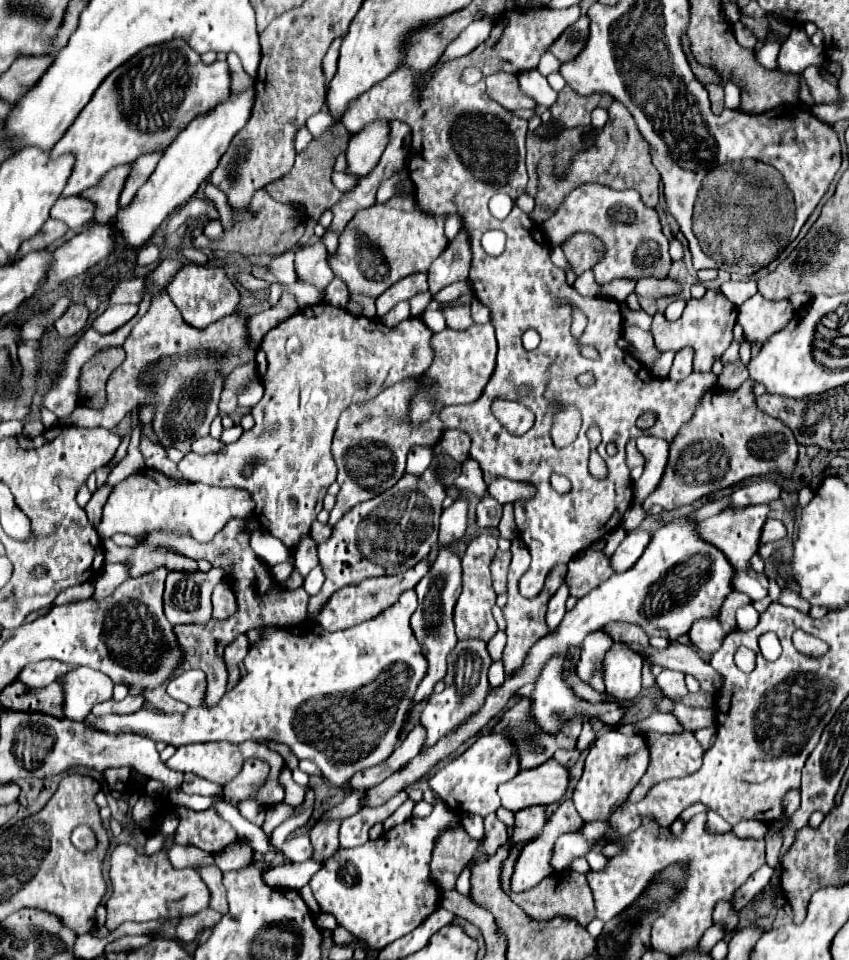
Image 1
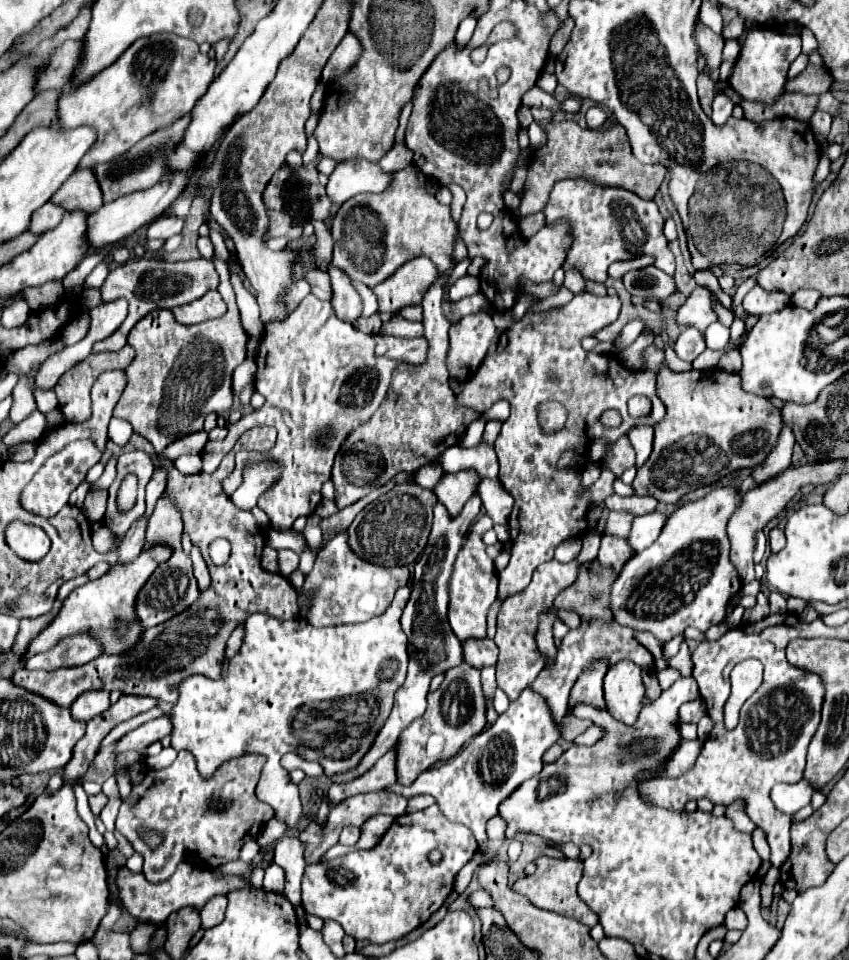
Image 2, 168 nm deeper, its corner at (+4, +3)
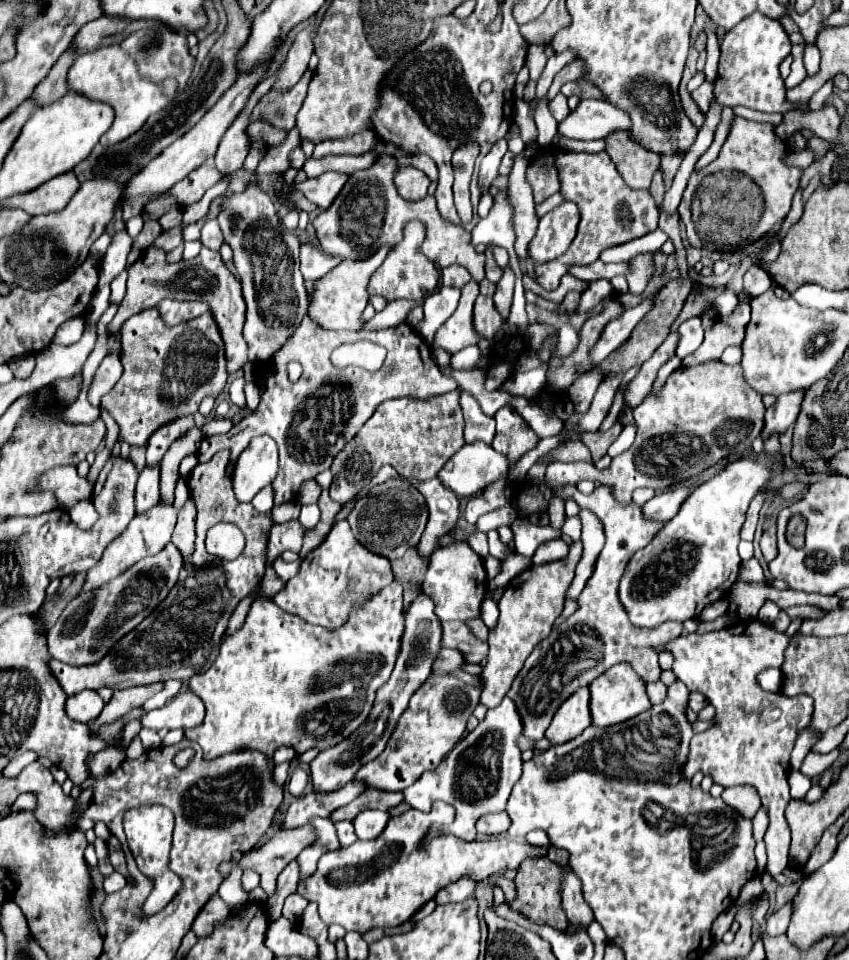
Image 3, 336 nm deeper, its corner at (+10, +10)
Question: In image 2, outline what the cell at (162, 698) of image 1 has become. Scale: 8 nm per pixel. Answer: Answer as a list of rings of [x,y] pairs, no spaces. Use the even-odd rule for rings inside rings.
[[[252,428],[240,436],[232,452],[220,462],[216,472],[212,474],[180,474],[166,458],[160,454],[152,456],[154,466],[168,468],[168,486],[166,494],[176,500],[178,510],[182,512],[184,530],[190,534],[192,544],[200,546],[210,570],[210,588],[200,592],[200,598],[180,612],[178,616],[148,628],[138,638],[134,650],[124,652],[122,656],[102,654],[90,664],[78,668],[58,668],[54,672],[30,672],[20,668],[14,672],[12,680],[24,686],[30,692],[36,692],[58,706],[70,706],[80,694],[88,690],[118,690],[122,694],[136,696],[152,696],[164,702],[176,702],[176,686],[194,674],[202,674],[206,678],[220,678],[224,666],[224,648],[232,630],[242,624],[250,614],[264,612],[270,616],[278,616],[280,620],[298,618],[298,596],[296,590],[290,588],[290,582],[284,576],[270,574],[260,568],[262,548],[266,546],[266,536],[262,534],[256,518],[250,512],[234,508],[232,500],[222,490],[222,480],[234,470],[234,454],[240,450],[270,450],[276,442],[274,428]],[[216,538],[226,538],[232,544],[230,560],[224,566],[214,566],[208,556],[208,546]]]

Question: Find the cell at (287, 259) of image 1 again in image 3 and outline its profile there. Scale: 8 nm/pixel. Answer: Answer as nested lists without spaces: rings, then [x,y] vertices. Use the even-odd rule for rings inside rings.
[[[384,245],[384,249],[378,249],[376,255],[368,257],[368,261],[342,261],[338,267],[334,267],[328,275],[314,281],[310,291],[310,307],[308,315],[318,321],[324,329],[348,329],[348,331],[360,331],[364,329],[362,313],[368,303],[368,281],[370,275],[380,267],[386,253],[392,249],[392,245]]]

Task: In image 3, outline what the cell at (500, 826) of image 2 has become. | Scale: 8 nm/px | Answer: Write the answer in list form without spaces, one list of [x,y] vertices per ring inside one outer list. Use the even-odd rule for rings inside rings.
[[[435,801],[428,815],[410,809],[392,817],[374,841],[358,841],[352,847],[324,853],[316,871],[310,877],[304,877],[304,881],[300,879],[296,893],[318,903],[318,913],[326,925],[340,925],[346,931],[366,933],[374,927],[398,927],[412,919],[442,887],[462,875],[480,881],[500,869],[518,869],[520,861],[526,857],[548,853],[546,847],[530,847],[522,842],[523,837],[508,835],[510,817],[505,811],[480,817],[476,823],[477,836],[472,842],[454,835],[442,835],[428,845],[422,843],[430,825],[450,824],[454,818],[454,807],[442,801]]]

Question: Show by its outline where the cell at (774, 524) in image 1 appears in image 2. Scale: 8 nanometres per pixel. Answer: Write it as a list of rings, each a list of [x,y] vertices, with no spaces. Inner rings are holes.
[[[780,528],[770,530],[768,540],[770,540],[770,550],[772,550],[772,552],[780,552],[780,550],[784,548],[784,544],[786,544],[786,536],[784,536],[784,532],[782,532]]]

